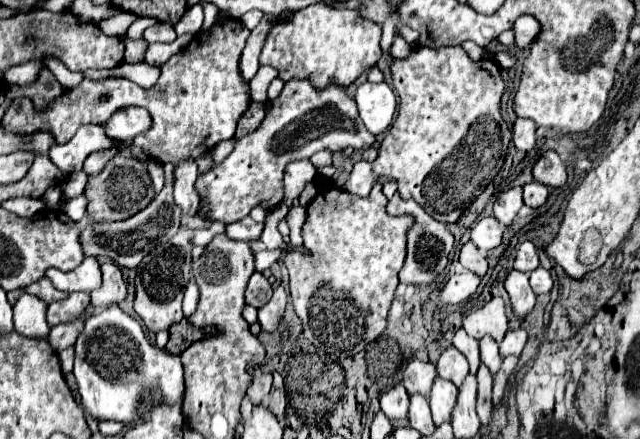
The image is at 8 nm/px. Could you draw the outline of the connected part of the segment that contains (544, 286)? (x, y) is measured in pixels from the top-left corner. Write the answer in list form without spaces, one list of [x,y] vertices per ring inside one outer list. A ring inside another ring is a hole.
[[[537,267],[535,271],[531,271],[529,283],[531,283],[531,289],[535,291],[535,295],[539,295],[539,293],[549,293],[551,287],[553,287],[551,273],[549,273],[547,269],[543,269],[543,267]]]

